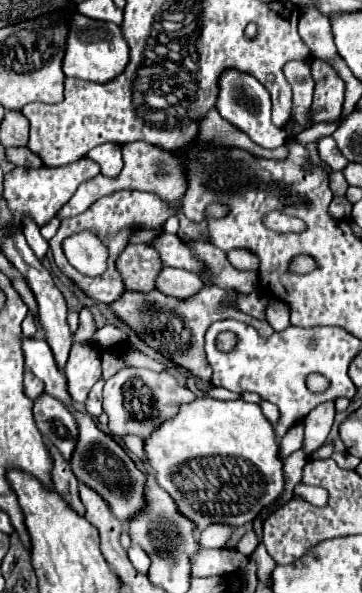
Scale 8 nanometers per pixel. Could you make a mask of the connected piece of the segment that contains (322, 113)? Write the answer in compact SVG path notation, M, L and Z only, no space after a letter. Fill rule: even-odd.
M313 60L313 80L313 122L337 122L343 110L343 80L323 60Z

